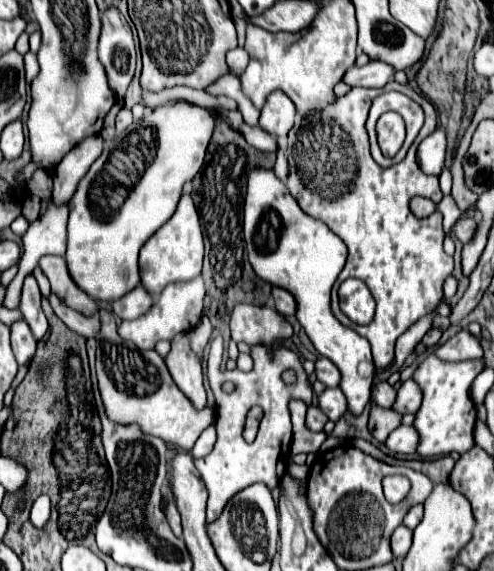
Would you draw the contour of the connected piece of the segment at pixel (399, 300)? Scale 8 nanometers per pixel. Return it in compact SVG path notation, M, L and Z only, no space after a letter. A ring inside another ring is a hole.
M389 81L381 89L353 87L347 95L337 97L323 109L305 115L293 149L293 171L287 177L287 187L291 195L297 199L303 213L323 221L337 237L341 237L341 241L349 249L347 263L337 277L337 283L331 293L333 313L341 323L367 337L373 349L375 369L389 367L393 361L397 337L439 305L443 297L445 277L449 277L453 271L453 257L445 255L443 251L445 231L441 225L441 213L435 211L429 217L419 219L409 209L409 201L415 195L429 197L433 203L439 203L443 197L439 189L439 179L435 175L425 175L415 161L417 145L429 133L433 133L435 127L437 113L433 105L409 85ZM387 91L399 91L417 101L425 113L425 125L409 147L407 157L401 163L383 169L373 161L369 153L365 121L369 115L371 101ZM333 125L343 127L345 141L331 137ZM349 277L361 279L375 297L377 311L369 325L351 323L351 319L347 319L339 309L337 287Z

